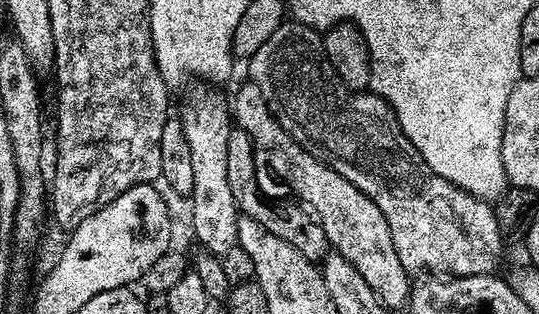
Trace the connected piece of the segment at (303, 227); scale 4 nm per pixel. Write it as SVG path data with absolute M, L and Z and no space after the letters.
M233 127L226 139L226 179L230 179L230 191L236 200L237 210L243 216L254 219L254 223L262 223L262 227L266 227L270 235L278 235L278 239L286 239L286 243L302 251L306 259L319 262L330 249L328 236L324 234L320 222L303 204L291 205L288 201L275 201L274 198L267 197L260 190L260 181L256 178L256 165L258 165L258 158L250 135L242 128Z

